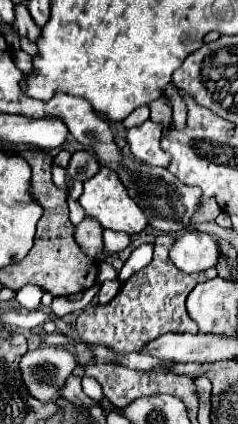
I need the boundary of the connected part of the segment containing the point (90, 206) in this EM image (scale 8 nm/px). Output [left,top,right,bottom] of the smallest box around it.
[79,169,147,233]

